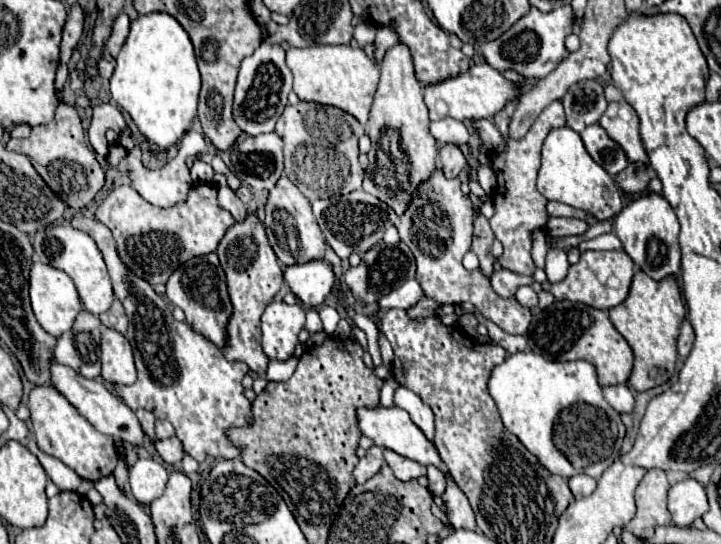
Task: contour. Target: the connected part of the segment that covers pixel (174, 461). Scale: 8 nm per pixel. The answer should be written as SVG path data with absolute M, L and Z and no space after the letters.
M173 436L173 438L167 438L163 442L155 442L155 448L159 452L159 456L171 464L171 466L179 466L181 464L181 458L185 456L185 450L183 450L183 444Z

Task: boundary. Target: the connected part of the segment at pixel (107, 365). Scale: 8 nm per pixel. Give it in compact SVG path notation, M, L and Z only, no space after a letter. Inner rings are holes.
M103 328L101 334L101 376L111 384L133 384L137 378L129 340L117 330Z

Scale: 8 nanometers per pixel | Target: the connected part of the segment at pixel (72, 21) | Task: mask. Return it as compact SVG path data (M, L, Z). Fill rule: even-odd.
M73 4L69 6L69 18L63 28L63 40L61 40L61 62L63 64L69 62L73 48L77 46L81 34L83 34L83 10L79 4Z

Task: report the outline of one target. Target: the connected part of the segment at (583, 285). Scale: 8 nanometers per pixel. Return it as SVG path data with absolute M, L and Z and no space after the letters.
M609 250L609 252L593 252L581 254L581 260L569 268L569 274L551 286L551 294L557 300L575 300L585 302L589 306L597 306L601 310L609 310L621 304L631 288L631 280L635 274L635 264L627 258L625 250Z

